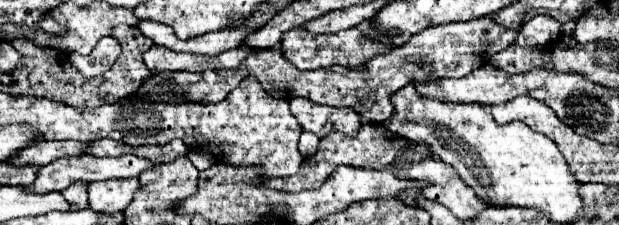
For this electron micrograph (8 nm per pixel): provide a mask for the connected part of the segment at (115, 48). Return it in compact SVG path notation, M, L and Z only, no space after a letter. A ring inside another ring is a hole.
M106 36L106 38L102 38L102 40L96 44L96 48L92 50L90 56L70 54L70 60L72 60L72 64L76 64L76 68L78 68L86 78L90 78L90 76L98 76L98 74L102 74L104 70L108 70L108 68L116 62L118 54L120 54L120 44L118 44L118 40Z

